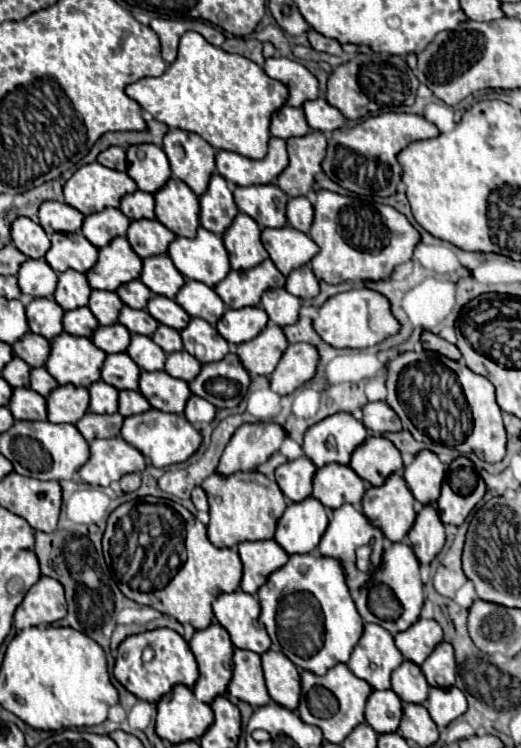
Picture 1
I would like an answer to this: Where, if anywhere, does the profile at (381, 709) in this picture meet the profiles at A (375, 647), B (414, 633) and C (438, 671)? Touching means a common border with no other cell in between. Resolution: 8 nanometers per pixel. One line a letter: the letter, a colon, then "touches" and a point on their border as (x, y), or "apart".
A: touches (382, 689)
B: apart
C: apart

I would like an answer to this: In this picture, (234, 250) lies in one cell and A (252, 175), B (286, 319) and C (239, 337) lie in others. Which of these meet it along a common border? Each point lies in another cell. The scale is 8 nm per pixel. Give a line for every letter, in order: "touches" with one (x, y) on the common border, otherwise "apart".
A: apart
B: apart
C: apart

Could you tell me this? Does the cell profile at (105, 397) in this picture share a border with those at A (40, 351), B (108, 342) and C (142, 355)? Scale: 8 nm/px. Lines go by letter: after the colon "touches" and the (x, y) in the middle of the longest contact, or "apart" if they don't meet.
A: apart
B: apart
C: apart

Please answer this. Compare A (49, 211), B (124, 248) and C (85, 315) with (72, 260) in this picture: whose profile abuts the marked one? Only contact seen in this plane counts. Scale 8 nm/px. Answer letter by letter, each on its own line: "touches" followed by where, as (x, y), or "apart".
A: touches (65, 233)
B: touches (95, 262)
C: apart

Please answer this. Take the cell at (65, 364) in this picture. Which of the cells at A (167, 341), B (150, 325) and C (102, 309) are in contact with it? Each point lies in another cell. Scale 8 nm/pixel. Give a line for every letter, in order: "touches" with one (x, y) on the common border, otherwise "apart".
A: apart
B: apart
C: apart

